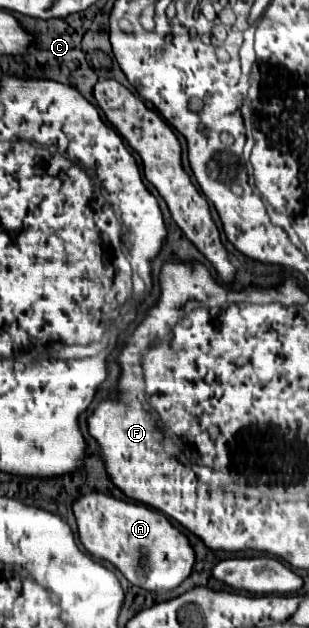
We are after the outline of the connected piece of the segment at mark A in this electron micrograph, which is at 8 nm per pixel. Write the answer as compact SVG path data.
M90 493L74 503L82 545L98 559L112 563L132 585L146 591L172 591L190 573L196 553L188 537L166 515L144 505L126 503L102 493Z

